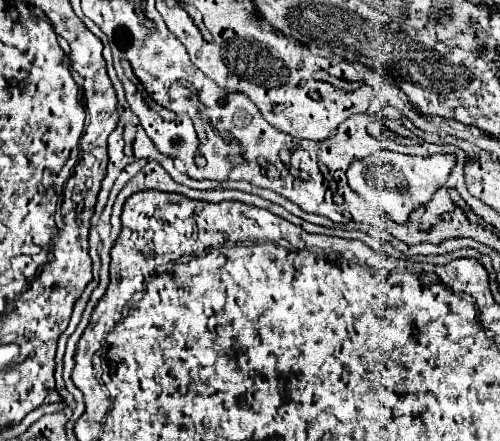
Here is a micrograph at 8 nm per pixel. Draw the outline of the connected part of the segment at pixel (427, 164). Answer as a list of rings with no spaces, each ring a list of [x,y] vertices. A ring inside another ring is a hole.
[[[377,151],[367,159],[355,159],[347,169],[349,187],[359,193],[367,203],[377,209],[383,209],[393,221],[405,223],[409,213],[421,205],[425,205],[431,195],[447,181],[455,165],[453,155],[429,155],[429,157],[415,157],[403,155],[393,151]]]

